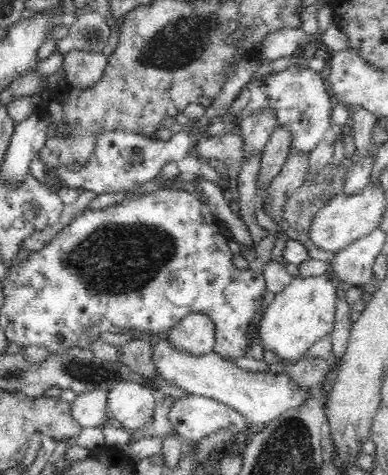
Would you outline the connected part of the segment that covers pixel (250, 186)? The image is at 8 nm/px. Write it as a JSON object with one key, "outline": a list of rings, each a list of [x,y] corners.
{"outline":[[[262,151],[248,155],[242,163],[238,178],[238,201],[241,212],[241,220],[246,223],[255,246],[267,236],[266,231],[257,224],[255,206],[257,205],[257,179],[260,173],[260,162],[262,162]]]}

